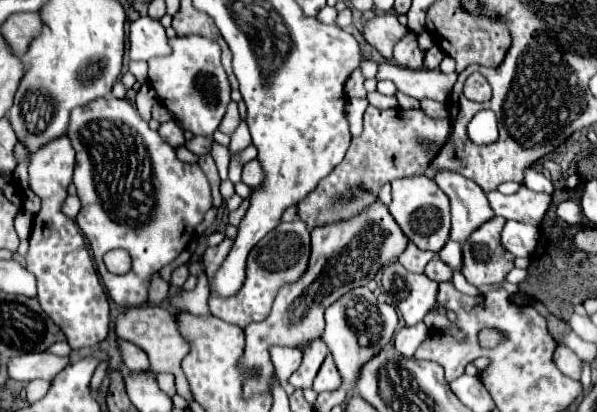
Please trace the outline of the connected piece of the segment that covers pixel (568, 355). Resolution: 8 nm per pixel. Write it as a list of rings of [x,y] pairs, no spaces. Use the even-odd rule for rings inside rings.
[[[557,346],[555,354],[553,354],[553,360],[557,364],[557,368],[569,376],[569,378],[575,378],[579,380],[579,374],[581,374],[581,360],[577,358],[577,354],[565,346]]]

